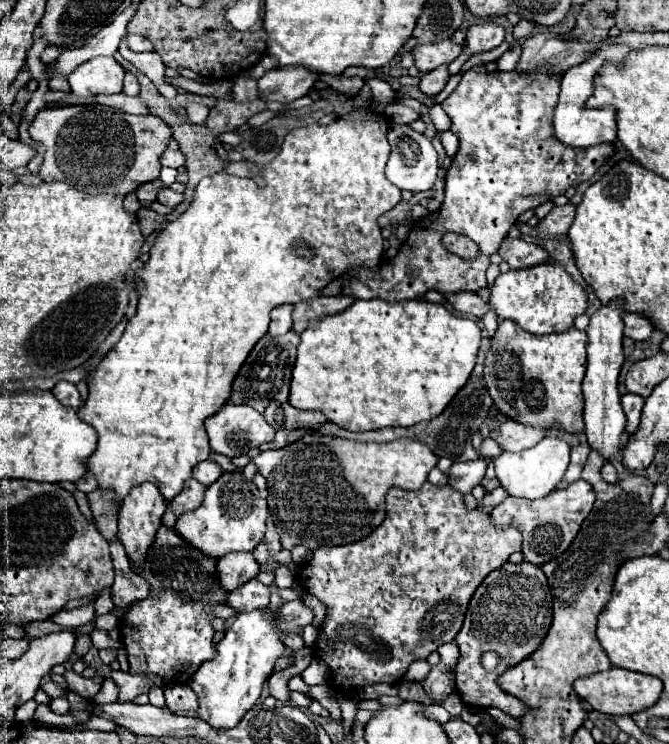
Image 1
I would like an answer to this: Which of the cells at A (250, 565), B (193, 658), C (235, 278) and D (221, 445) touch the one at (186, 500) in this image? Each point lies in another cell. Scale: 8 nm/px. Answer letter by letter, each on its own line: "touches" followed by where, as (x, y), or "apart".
A: apart
B: touches (167, 526)
C: touches (181, 489)
D: apart

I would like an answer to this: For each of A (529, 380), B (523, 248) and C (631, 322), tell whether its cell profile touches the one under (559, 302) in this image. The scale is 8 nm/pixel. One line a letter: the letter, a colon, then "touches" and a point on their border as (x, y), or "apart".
A: touches (533, 333)
B: touches (531, 266)
C: apart

